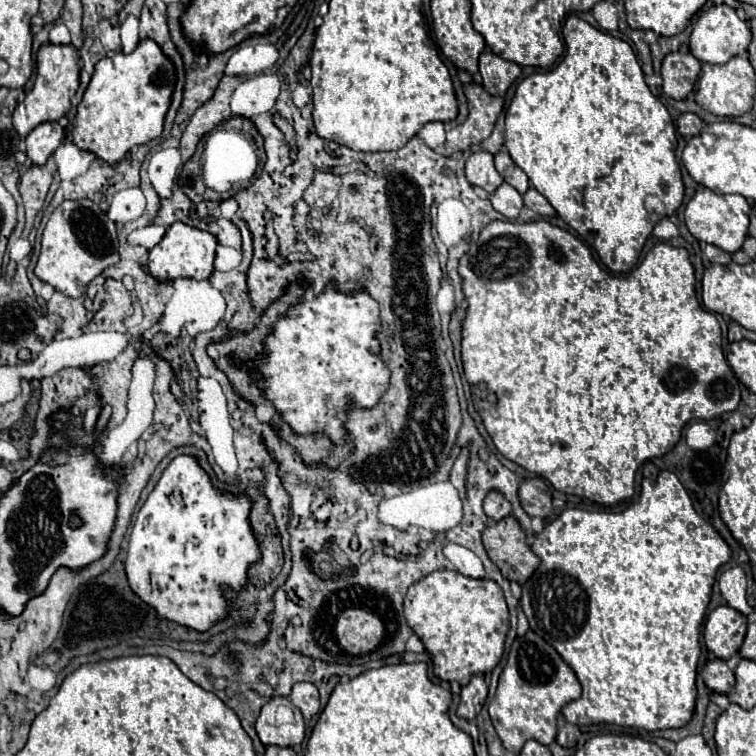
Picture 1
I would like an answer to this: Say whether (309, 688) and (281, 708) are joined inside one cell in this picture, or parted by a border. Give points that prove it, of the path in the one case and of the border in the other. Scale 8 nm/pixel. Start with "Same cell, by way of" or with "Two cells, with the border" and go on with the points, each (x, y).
Two cells, with the border (288, 698), (291, 700), (291, 703), (295, 705), (295, 707), (298, 707), (300, 709), (300, 712), (303, 714), (304, 720), (307, 723)

